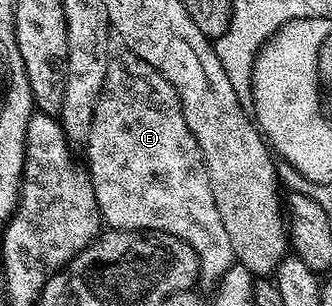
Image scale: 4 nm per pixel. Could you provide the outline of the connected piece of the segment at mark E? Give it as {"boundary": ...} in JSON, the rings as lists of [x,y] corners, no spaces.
{"boundary":[[[128,52],[110,57],[107,78],[99,100],[95,104],[91,132],[87,143],[89,178],[95,188],[95,200],[101,209],[106,227],[115,230],[158,230],[171,236],[179,236],[199,256],[200,285],[212,287],[235,264],[231,236],[223,228],[215,196],[211,196],[211,180],[207,180],[207,168],[203,164],[203,152],[183,120],[183,108],[179,96],[171,84],[147,60]]]}

